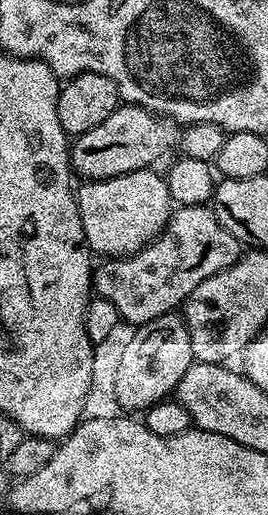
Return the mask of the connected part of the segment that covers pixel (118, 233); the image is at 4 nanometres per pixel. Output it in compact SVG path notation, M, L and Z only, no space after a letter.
M154 169L134 170L121 176L113 176L107 180L90 180L78 187L75 202L79 206L81 216L81 228L85 232L85 240L92 255L108 258L128 258L130 254L136 254L141 248L145 248L158 234L165 229L171 218L173 203L169 196L166 177L162 173L154 174Z

